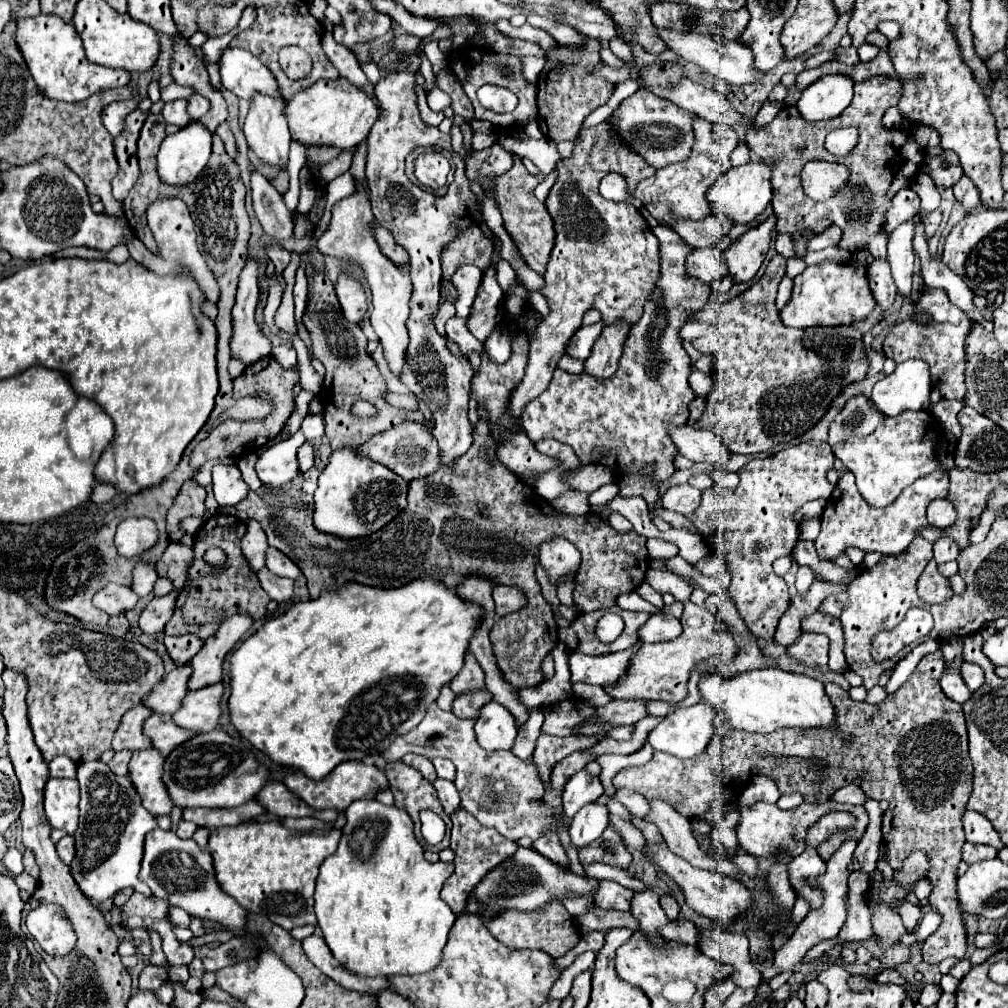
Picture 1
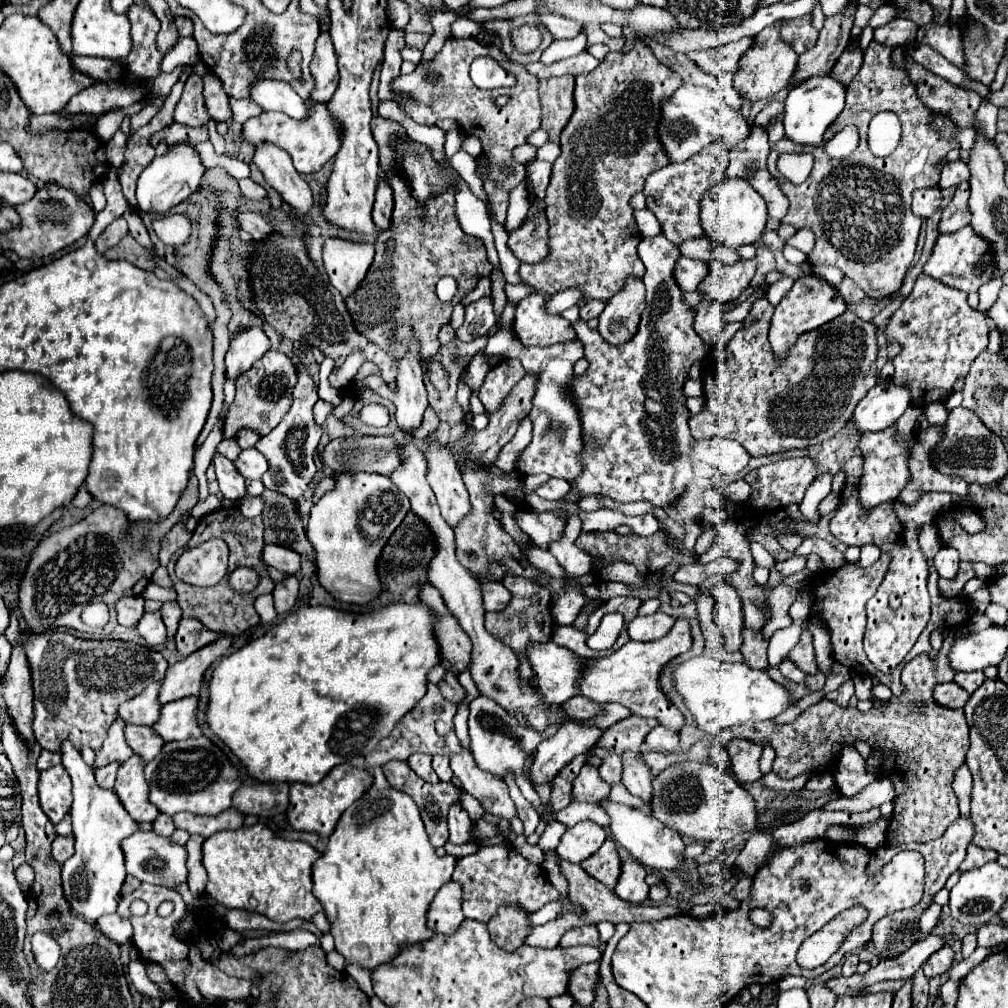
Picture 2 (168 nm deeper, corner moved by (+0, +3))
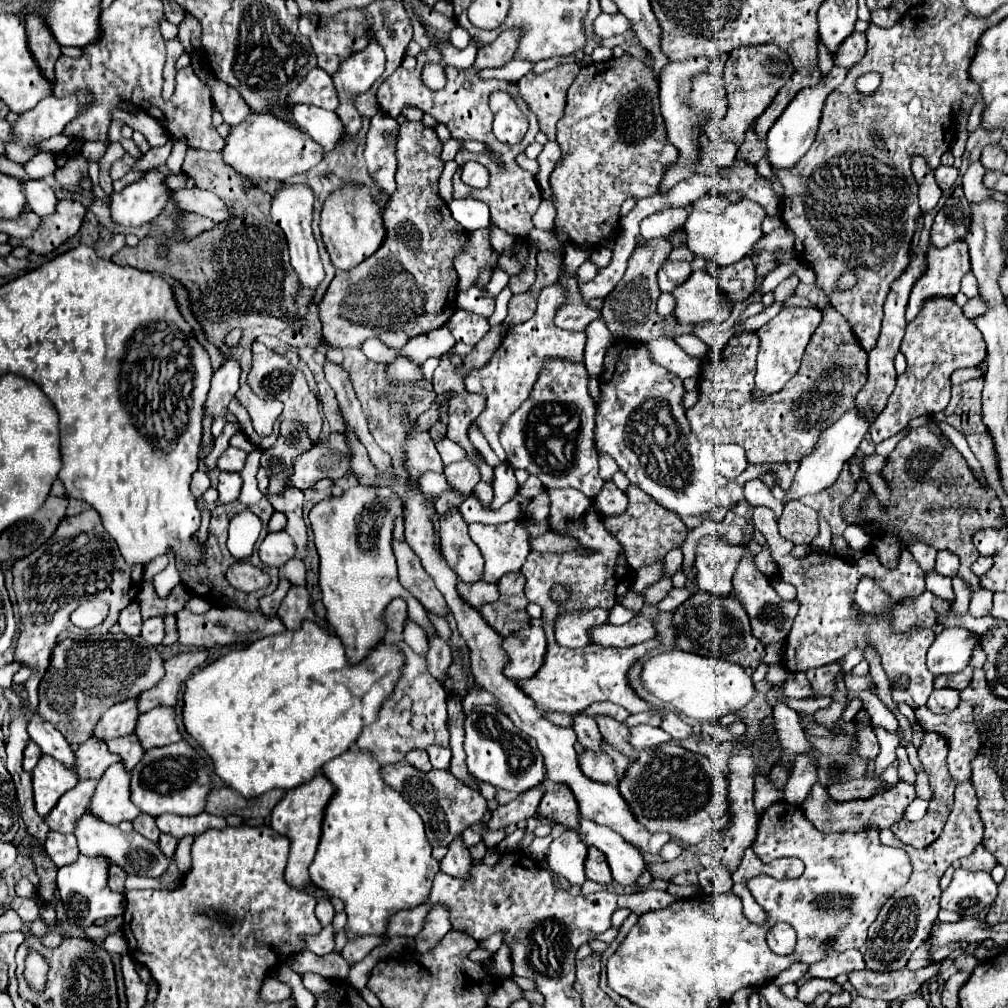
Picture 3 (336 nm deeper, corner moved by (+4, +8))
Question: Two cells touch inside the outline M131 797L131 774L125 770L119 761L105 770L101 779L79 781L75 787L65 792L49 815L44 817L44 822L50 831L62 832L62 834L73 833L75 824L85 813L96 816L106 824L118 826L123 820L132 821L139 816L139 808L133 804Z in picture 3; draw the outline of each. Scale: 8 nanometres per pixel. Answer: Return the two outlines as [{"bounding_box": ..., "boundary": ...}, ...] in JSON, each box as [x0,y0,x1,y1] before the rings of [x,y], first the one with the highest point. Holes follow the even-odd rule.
[{"bounding_box":[88,761,140,826],"boundary":[[[119,761],[109,766],[98,779],[88,813],[113,826],[118,826],[123,820],[132,821],[140,811],[130,797],[131,774]]]},{"bounding_box":[44,779,98,833],"boundary":[[[98,779],[79,781],[75,787],[65,792],[49,815],[44,817],[44,822],[50,831],[73,833],[75,824],[81,815],[88,813],[89,803],[95,791]]]}]

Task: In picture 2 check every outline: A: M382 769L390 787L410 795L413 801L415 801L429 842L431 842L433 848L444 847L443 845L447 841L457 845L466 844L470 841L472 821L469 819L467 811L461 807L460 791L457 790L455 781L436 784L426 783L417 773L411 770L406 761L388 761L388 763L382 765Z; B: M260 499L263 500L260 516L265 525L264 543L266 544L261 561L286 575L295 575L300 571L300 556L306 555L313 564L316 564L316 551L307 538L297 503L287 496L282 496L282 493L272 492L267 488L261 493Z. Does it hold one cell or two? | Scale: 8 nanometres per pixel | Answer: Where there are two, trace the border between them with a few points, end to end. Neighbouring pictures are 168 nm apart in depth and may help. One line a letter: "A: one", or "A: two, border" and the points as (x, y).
A: two, border (459, 802), (456, 801), (447, 809), (448, 840)
B: two, border (266, 544), (280, 544), (295, 550), (300, 555)

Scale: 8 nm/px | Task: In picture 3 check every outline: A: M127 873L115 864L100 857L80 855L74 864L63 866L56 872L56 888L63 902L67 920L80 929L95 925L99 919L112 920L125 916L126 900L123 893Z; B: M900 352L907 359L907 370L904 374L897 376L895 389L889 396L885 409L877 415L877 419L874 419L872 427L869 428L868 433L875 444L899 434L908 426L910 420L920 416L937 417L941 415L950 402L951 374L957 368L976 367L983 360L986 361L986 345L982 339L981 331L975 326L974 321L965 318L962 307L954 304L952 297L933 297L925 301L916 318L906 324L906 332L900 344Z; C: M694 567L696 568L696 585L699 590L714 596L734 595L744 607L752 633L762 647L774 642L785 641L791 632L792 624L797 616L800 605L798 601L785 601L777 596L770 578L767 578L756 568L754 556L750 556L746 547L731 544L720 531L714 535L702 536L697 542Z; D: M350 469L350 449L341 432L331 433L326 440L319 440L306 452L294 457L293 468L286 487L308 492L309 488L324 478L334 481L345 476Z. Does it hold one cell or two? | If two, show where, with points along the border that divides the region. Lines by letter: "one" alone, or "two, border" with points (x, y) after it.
A: two, border (110, 863), (107, 866), (107, 884), (111, 889), (121, 894)
B: one
C: two, border (743, 546), (742, 555), (731, 577), (732, 594)
D: one

